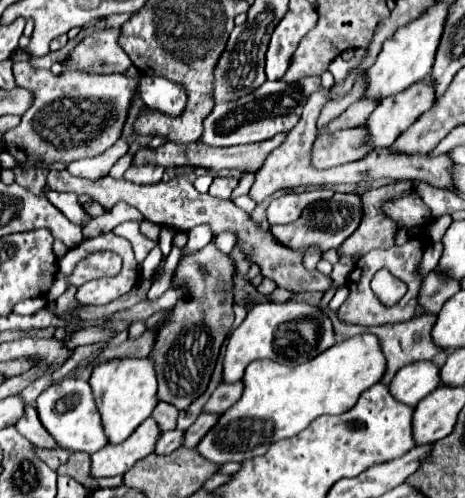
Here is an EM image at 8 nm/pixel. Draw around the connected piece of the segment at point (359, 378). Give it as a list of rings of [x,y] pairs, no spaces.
[[[372,334],[338,342],[324,350],[324,354],[298,366],[256,360],[244,370],[244,392],[240,400],[218,418],[198,442],[196,450],[214,464],[242,462],[246,458],[262,456],[274,442],[300,434],[314,418],[350,410],[358,396],[382,378],[384,370],[386,358]]]

